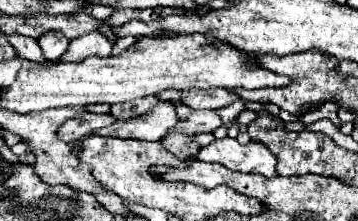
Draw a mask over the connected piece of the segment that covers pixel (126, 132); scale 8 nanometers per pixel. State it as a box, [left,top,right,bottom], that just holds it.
[95,101,177,141]

